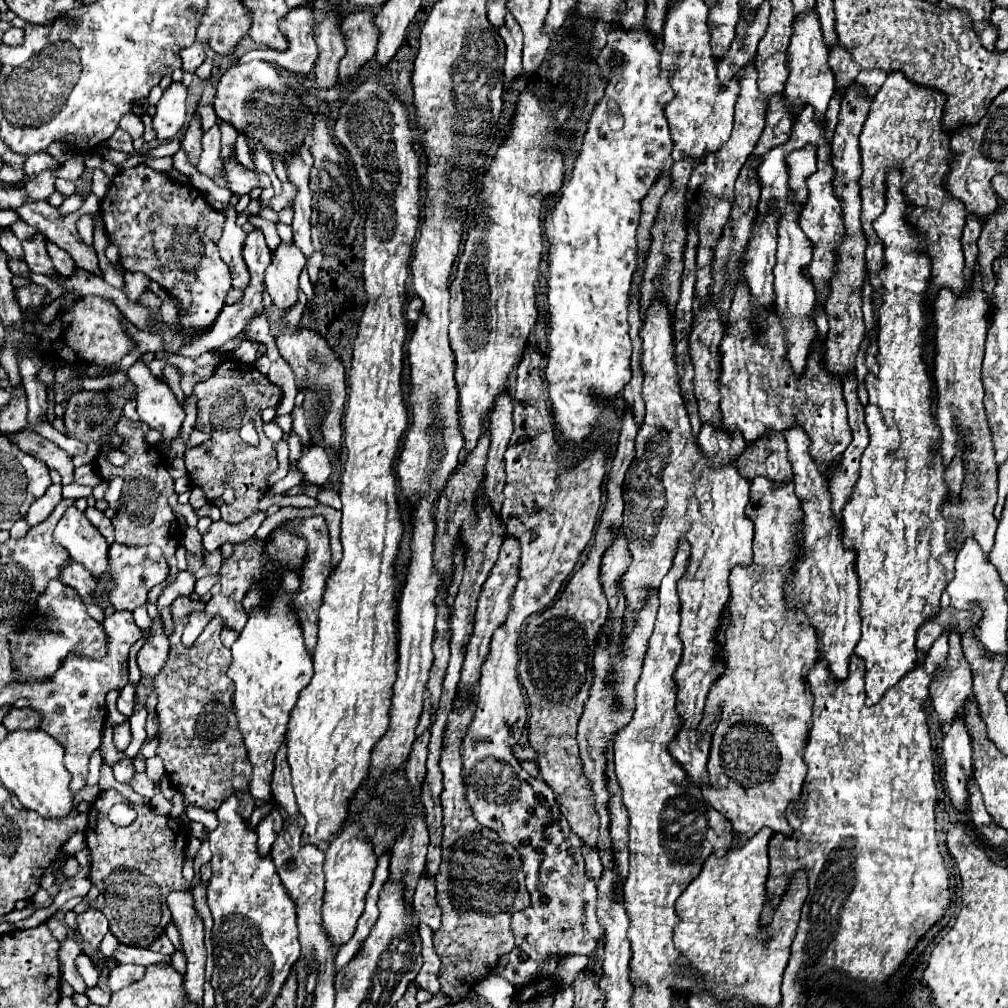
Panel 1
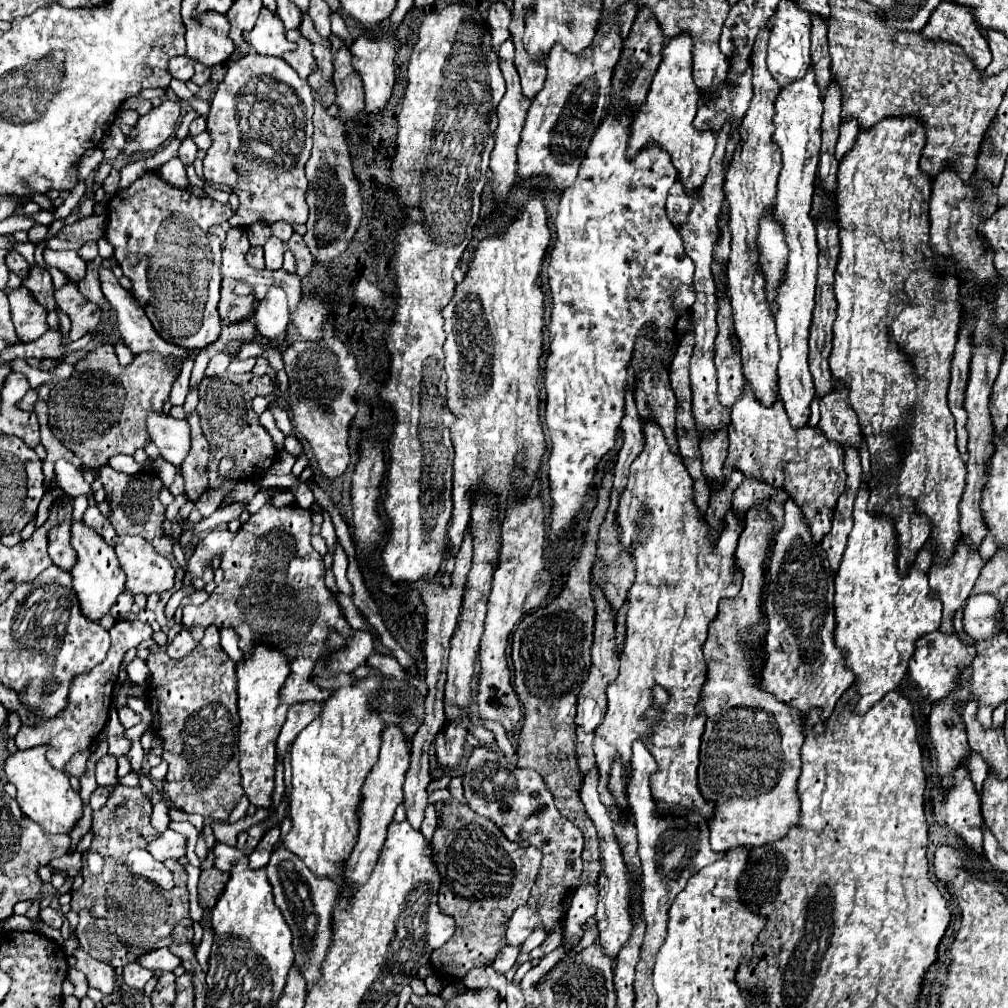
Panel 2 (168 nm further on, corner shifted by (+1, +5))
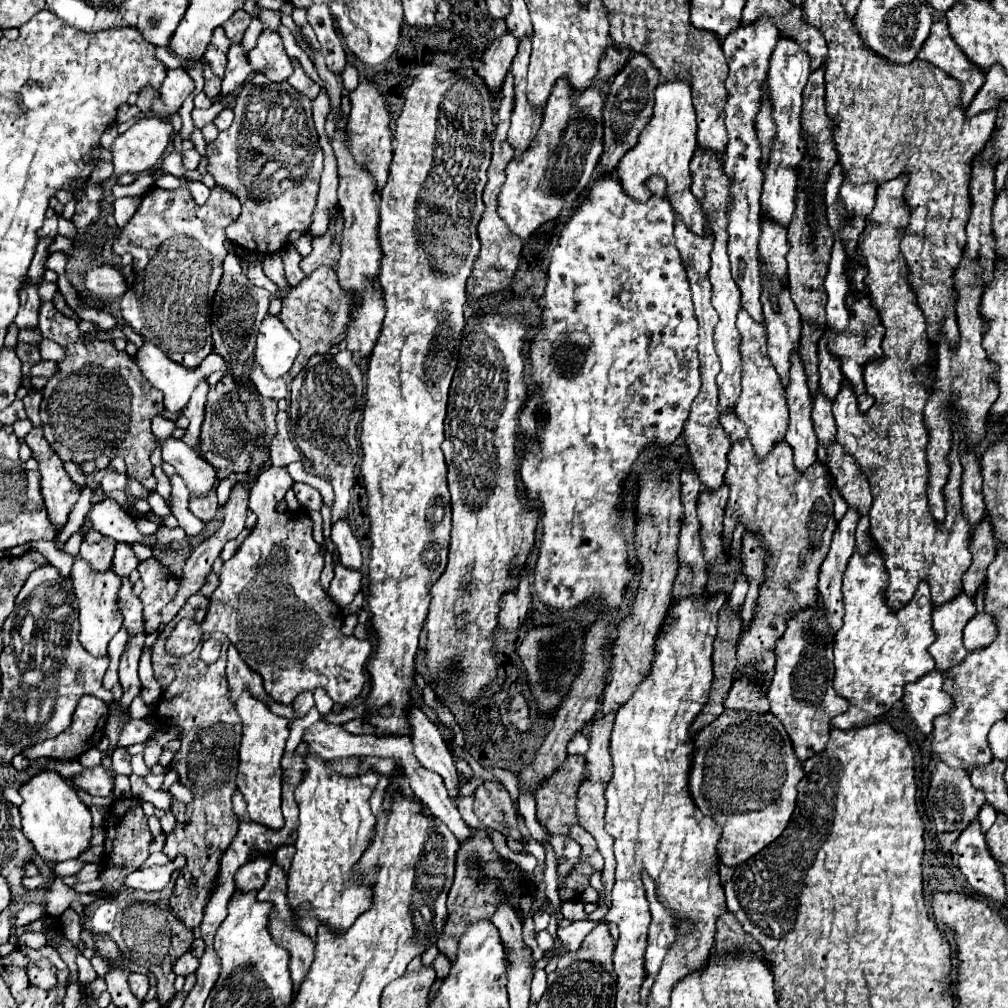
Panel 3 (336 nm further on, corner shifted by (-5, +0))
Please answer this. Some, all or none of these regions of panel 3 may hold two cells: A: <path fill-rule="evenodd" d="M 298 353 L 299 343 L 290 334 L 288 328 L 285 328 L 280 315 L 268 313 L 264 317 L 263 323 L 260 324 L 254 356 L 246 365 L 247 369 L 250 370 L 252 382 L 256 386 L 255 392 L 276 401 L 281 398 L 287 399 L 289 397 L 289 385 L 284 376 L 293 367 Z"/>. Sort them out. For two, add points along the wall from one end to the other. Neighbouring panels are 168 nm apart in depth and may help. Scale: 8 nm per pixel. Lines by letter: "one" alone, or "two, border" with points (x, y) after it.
A: two, border (254, 355), (255, 360), (266, 375), (273, 378), (283, 376)

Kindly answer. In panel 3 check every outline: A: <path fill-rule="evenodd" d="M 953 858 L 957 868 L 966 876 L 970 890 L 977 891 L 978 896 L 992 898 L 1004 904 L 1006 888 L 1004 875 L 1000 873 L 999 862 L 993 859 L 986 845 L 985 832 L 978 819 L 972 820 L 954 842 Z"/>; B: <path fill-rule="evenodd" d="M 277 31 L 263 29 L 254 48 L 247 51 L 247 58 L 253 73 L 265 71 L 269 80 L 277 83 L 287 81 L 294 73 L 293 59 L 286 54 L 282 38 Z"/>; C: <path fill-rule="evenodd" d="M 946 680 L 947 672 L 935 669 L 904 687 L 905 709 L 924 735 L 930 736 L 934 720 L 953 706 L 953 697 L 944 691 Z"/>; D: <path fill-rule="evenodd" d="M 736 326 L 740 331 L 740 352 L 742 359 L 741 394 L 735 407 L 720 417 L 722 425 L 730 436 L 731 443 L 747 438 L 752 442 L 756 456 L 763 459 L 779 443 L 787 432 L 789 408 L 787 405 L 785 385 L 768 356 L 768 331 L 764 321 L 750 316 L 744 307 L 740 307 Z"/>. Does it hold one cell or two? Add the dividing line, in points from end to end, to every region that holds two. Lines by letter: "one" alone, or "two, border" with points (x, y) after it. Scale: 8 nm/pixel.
A: one
B: one
C: one
D: two, border (735, 407), (735, 414), (744, 424), (747, 437)

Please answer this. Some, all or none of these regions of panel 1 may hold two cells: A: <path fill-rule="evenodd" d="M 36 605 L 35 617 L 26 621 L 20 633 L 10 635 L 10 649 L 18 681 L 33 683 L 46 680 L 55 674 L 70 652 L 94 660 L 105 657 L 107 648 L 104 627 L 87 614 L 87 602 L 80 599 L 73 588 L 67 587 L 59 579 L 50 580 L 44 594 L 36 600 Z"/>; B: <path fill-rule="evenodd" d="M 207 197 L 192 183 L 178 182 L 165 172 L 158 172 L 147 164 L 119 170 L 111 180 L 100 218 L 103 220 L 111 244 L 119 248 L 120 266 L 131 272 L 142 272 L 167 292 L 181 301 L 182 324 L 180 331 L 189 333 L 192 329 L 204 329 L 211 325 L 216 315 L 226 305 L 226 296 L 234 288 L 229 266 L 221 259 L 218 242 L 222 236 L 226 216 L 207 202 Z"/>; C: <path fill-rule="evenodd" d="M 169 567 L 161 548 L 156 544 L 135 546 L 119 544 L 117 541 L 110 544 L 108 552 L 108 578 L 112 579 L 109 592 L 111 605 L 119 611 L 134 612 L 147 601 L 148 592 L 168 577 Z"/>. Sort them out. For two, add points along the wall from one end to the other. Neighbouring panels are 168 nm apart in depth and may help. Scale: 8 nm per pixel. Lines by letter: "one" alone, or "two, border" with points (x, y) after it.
A: one
B: one
C: one

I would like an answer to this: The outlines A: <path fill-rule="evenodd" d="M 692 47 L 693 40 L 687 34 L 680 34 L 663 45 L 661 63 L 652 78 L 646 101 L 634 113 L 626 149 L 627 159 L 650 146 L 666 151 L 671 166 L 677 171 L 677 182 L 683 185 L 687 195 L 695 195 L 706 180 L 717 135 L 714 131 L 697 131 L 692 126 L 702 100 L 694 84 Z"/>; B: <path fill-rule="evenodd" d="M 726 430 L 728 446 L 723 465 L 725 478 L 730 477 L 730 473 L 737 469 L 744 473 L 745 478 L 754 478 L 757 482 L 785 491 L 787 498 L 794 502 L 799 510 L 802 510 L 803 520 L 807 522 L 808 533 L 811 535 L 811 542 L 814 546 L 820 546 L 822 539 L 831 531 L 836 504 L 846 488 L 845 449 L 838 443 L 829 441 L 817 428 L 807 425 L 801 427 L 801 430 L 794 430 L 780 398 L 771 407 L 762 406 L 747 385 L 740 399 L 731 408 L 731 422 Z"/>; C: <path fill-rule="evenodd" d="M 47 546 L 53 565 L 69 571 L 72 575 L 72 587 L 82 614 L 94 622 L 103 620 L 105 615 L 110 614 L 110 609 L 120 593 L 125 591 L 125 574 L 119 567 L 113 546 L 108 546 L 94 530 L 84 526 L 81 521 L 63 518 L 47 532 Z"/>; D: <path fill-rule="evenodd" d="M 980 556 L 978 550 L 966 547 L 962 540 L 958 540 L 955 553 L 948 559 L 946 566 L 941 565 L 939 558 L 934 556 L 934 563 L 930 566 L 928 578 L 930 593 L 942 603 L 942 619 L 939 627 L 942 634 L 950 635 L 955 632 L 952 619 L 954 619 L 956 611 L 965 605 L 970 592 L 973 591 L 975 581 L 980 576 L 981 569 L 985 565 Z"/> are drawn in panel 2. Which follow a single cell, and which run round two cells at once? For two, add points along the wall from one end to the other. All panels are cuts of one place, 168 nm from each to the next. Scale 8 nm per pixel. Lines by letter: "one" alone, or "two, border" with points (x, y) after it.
A: one
B: one
C: two, border (73, 521), (70, 524), (69, 542), (76, 560), (70, 571)
D: one

